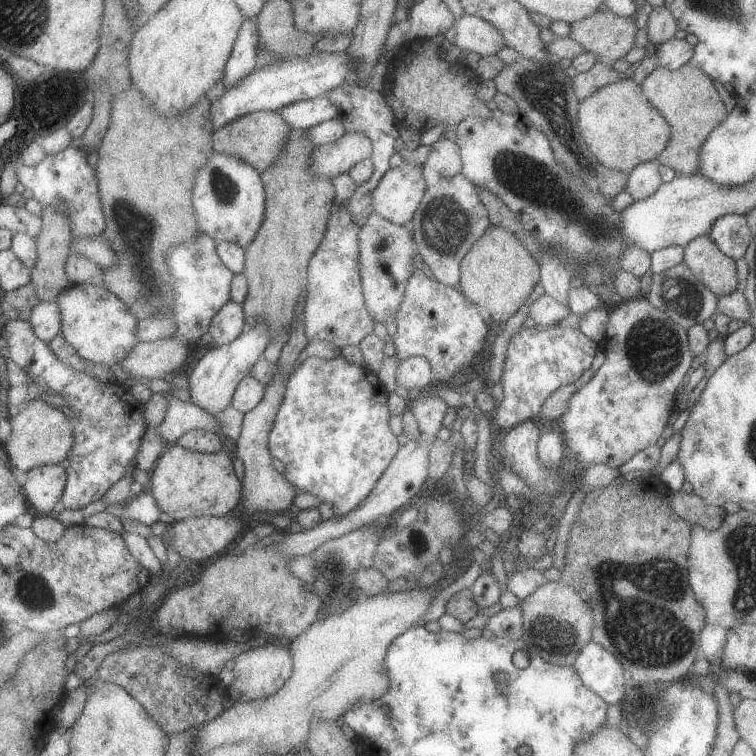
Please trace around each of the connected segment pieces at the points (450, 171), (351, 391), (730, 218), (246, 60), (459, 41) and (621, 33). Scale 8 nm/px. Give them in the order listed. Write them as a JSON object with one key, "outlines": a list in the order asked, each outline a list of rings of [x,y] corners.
{"outlines":[[[[449,138],[435,141],[430,146],[425,164],[427,168],[431,168],[443,178],[453,178],[461,174],[464,167],[461,145]]],[[[342,354],[328,360],[306,358],[290,376],[285,400],[270,434],[271,454],[285,464],[284,474],[291,484],[319,496],[323,502],[331,502],[335,515],[345,516],[378,486],[379,479],[399,452],[397,434],[389,426],[389,412],[389,392],[367,366],[347,362]]],[[[723,214],[713,222],[707,235],[725,256],[735,261],[743,258],[750,241],[750,228],[745,215]]],[[[246,18],[243,28],[241,28],[241,34],[239,34],[239,40],[237,40],[233,54],[226,66],[223,83],[227,89],[257,70],[260,39],[257,19]]],[[[466,14],[456,18],[454,30],[455,43],[459,48],[477,52],[481,56],[498,55],[503,48],[508,47],[497,26],[475,15]]],[[[609,9],[569,24],[569,43],[577,42],[586,51],[602,60],[614,62],[633,48],[636,27],[634,18],[615,16]]]]}

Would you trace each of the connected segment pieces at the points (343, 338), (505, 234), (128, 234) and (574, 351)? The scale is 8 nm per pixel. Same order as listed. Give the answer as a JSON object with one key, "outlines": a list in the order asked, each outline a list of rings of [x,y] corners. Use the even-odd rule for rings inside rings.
{"outlines":[[[[348,200],[333,206],[325,240],[311,259],[309,286],[304,304],[304,330],[310,340],[327,340],[339,348],[360,345],[376,331],[376,322],[366,305],[361,274],[361,226],[353,222]]],[[[493,225],[463,260],[459,288],[470,301],[489,314],[494,324],[504,325],[527,302],[529,294],[539,284],[541,273],[538,260],[515,233]]],[[[135,84],[117,94],[113,100],[113,122],[100,146],[96,173],[107,222],[105,238],[111,242],[119,264],[107,268],[104,271],[104,279],[105,286],[115,296],[122,298],[139,320],[149,320],[159,314],[174,319],[177,316],[173,298],[175,290],[170,283],[171,268],[167,264],[167,252],[171,252],[173,246],[179,246],[183,242],[191,240],[195,242],[203,234],[197,222],[193,190],[197,172],[203,166],[207,166],[211,156],[215,154],[213,140],[215,126],[211,107],[211,100],[205,96],[185,114],[165,118],[153,110],[149,100],[144,98]]],[[[563,326],[537,330],[521,328],[508,343],[503,365],[502,390],[504,399],[494,412],[495,423],[505,430],[539,418],[543,400],[557,388],[573,384],[598,351],[598,343],[587,338],[581,331]]]]}

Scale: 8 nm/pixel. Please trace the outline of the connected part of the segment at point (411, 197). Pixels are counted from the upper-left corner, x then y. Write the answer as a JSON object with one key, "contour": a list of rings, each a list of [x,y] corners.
{"contour":[[[405,161],[389,170],[375,190],[375,213],[401,226],[408,226],[412,224],[427,189],[423,165]]]}

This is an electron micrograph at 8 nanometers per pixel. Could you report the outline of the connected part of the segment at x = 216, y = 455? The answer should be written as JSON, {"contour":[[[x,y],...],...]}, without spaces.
{"contour":[[[195,429],[181,436],[177,445],[166,449],[150,475],[150,491],[159,510],[176,520],[235,513],[243,499],[243,481],[235,472],[233,460],[221,448],[219,434]]]}

